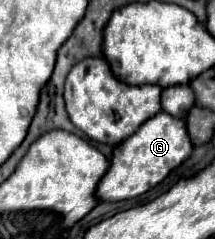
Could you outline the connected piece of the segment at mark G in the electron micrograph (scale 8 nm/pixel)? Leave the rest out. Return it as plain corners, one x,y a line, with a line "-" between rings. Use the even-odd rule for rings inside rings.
160,111
154,119
146,121
130,139
126,139
114,149
110,169
102,177
96,197
100,201
122,201
138,197
162,183
168,177
168,173
180,167
190,155
192,141
188,137
186,121

